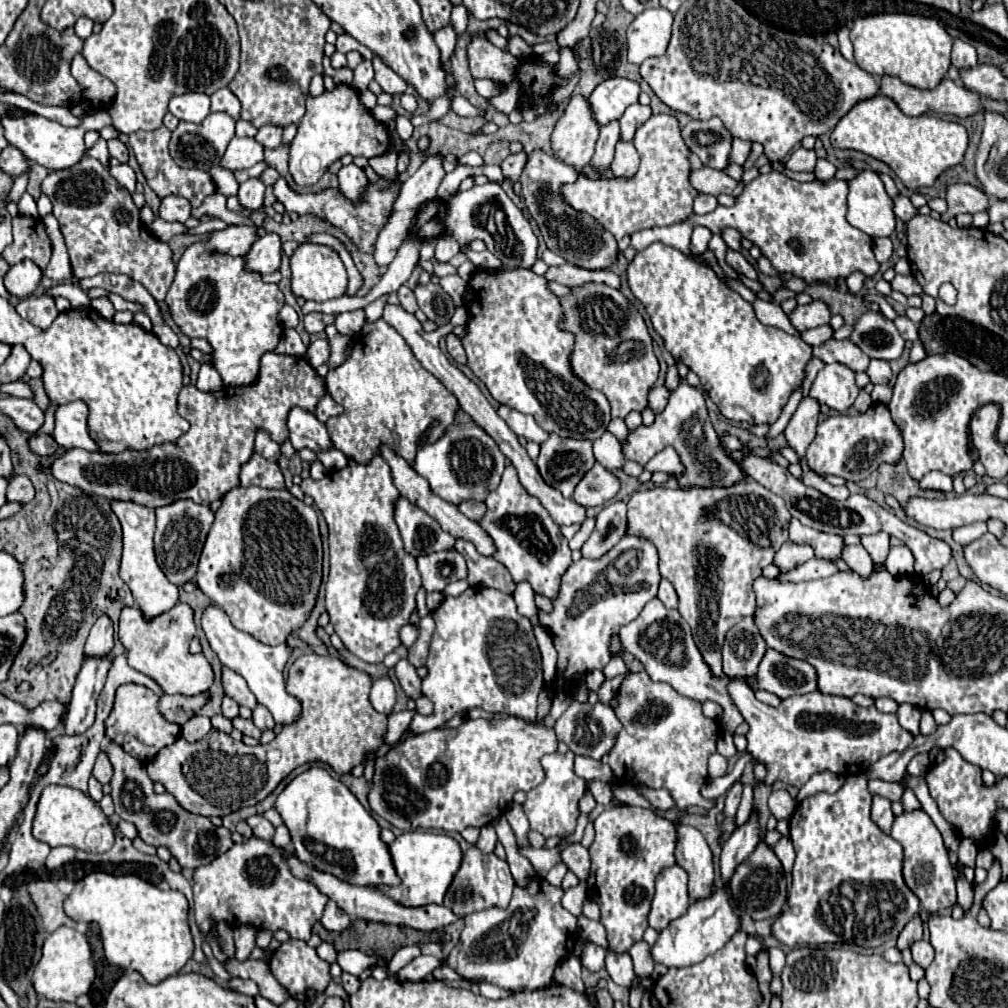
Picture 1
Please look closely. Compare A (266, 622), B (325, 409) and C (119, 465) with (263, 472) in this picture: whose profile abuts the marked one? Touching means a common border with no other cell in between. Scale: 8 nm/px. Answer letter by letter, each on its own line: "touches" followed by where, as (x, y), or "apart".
A: touches (261, 486)
B: apart
C: touches (239, 468)

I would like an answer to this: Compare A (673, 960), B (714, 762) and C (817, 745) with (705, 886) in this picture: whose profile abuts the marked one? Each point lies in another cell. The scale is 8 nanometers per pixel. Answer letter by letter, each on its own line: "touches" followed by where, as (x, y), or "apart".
A: touches (705, 896)
B: apart
C: apart

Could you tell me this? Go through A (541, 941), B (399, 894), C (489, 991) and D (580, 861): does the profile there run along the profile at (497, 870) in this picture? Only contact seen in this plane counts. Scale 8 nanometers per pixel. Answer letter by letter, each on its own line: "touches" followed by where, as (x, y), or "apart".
A: touches (493, 906)
B: touches (452, 877)
C: apart
D: apart

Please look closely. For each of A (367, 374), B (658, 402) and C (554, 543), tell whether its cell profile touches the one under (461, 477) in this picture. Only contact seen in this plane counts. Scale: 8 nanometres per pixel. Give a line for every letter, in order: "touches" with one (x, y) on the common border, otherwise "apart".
A: touches (428, 435)
B: apart
C: touches (498, 483)

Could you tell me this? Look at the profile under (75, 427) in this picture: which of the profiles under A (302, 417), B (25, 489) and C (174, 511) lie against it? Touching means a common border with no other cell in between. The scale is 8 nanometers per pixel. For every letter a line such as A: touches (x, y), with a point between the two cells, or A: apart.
A: apart
B: apart
C: apart

